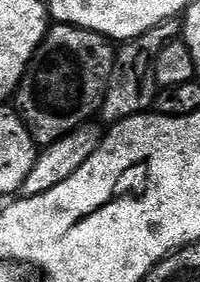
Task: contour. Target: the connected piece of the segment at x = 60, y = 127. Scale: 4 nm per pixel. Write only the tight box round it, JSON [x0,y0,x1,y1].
[16,24,116,146]

